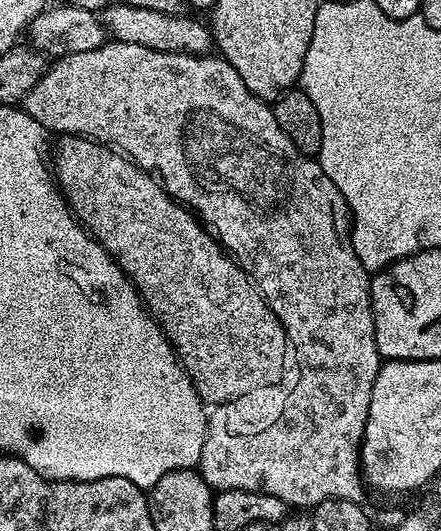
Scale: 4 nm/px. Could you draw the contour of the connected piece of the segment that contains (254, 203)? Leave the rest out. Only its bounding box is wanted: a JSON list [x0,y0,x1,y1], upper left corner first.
[22,39,382,507]

